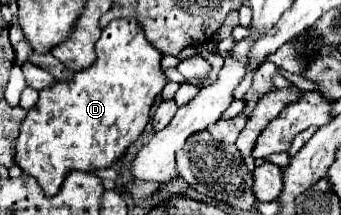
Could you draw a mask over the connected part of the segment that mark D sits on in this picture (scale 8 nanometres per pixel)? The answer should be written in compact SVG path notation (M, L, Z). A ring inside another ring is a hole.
M136 19L110 21L102 29L102 37L96 43L96 61L90 65L90 69L76 71L70 79L56 81L52 87L46 87L36 105L26 113L20 127L20 137L16 141L16 165L20 165L24 173L36 177L38 185L48 197L60 191L60 185L70 171L94 171L110 167L144 131L150 119L150 107L168 81L160 69L160 61L162 53L146 41Z

